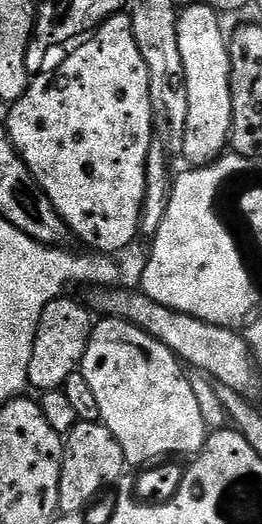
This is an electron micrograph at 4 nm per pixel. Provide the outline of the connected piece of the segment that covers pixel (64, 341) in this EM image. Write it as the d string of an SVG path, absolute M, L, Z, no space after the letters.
M60 298L49 302L41 310L41 322L37 322L37 334L33 342L33 354L29 358L27 383L32 389L39 388L40 393L62 389L69 374L80 371L83 355L89 346L93 316L86 303Z

